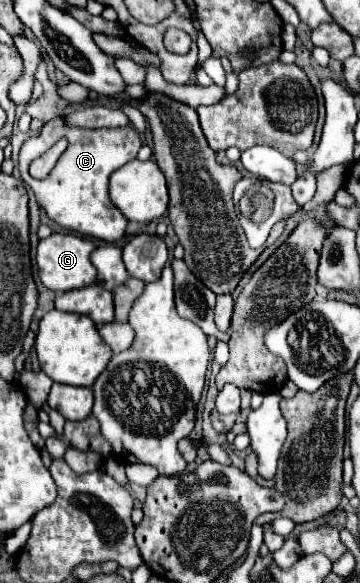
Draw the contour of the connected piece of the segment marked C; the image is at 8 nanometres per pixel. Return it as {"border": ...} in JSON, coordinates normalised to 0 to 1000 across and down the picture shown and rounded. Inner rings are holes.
{"border":[[[161,204],[128,211],[111,225],[111,232],[78,238],[56,256],[56,297],[72,317],[89,321],[100,331],[106,352],[128,358],[133,372],[156,379],[161,386],[200,393],[228,403],[250,403],[289,413],[328,413],[350,400],[356,376],[322,362],[322,355],[306,345],[300,334],[300,307],[306,300],[333,290],[344,280],[378,273],[383,256],[394,252],[394,242],[372,218],[339,218],[339,221],[217,221],[189,218],[178,221],[178,235],[189,242],[189,252],[156,286],[139,293],[139,300],[117,310],[94,307],[78,297],[83,280],[128,262],[139,256],[139,238],[161,238]]]}

